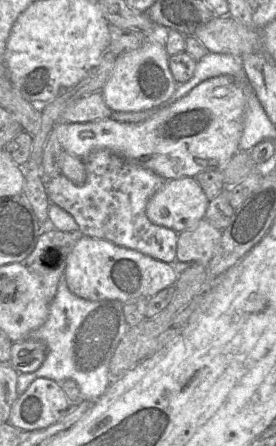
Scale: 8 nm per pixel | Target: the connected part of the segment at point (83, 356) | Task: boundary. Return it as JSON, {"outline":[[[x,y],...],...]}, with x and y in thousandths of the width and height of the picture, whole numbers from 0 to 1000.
{"outline":[[[228,617],[210,635],[203,661],[181,677],[170,717],[98,753],[98,760],[167,774],[163,807],[130,832],[69,836],[65,883],[94,877],[134,848],[178,848],[210,859],[261,850],[286,863],[293,897],[348,899],[409,854],[395,830],[399,809],[460,738],[442,677],[297,670],[250,650]]]}

